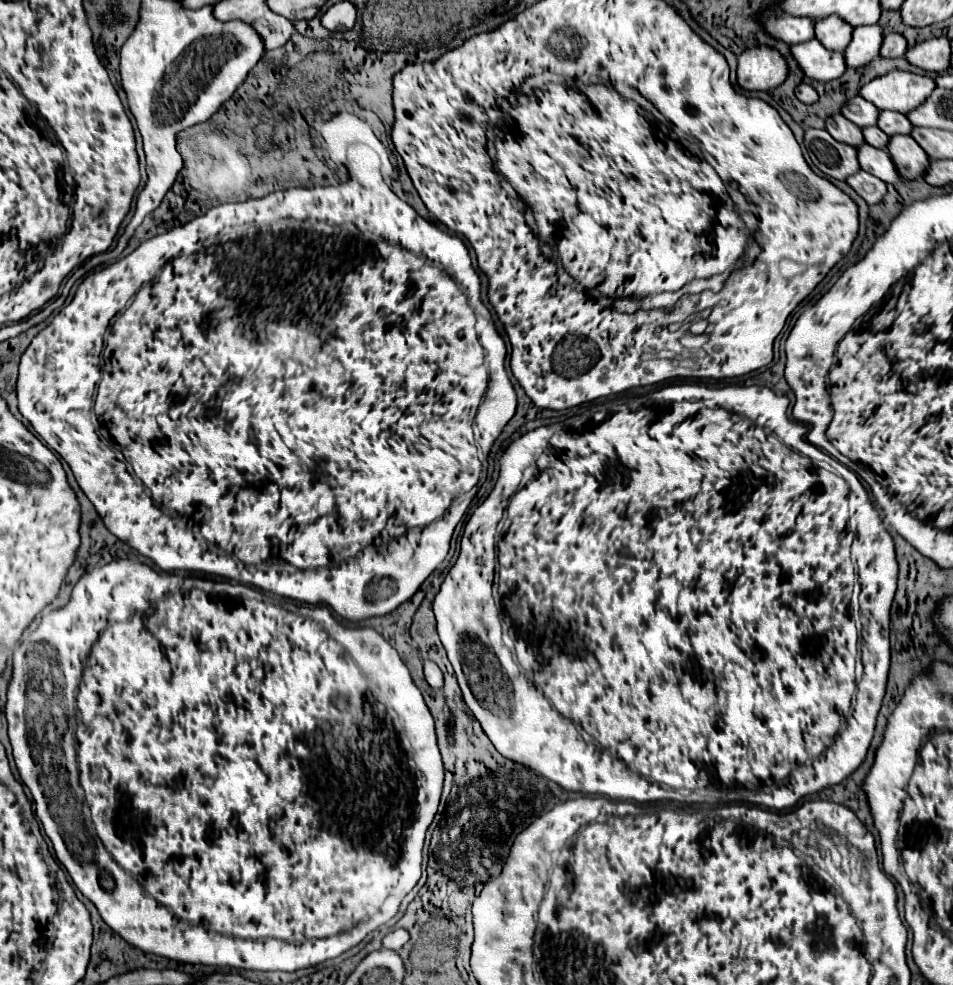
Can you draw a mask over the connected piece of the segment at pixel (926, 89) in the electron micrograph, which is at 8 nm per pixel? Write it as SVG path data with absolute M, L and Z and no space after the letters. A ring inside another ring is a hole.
M888 72L862 86L860 96L872 102L878 110L896 110L908 114L918 108L936 88L930 76L912 72Z

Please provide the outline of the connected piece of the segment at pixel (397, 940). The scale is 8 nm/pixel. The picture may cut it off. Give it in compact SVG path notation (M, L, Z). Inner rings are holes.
M392 930L382 938L382 948L386 950L400 950L410 940L406 930Z

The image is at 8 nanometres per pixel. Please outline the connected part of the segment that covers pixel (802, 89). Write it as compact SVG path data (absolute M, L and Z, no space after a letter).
M800 84L800 86L796 88L796 98L798 98L800 102L804 102L804 104L814 104L814 102L818 102L818 94L816 94L816 90L814 90L810 84Z

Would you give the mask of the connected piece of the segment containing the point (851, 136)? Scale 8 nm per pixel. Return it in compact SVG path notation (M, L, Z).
M834 114L826 120L826 132L842 142L842 144L850 144L854 148L858 148L860 144L864 144L864 136L862 136L862 130L856 128L856 124L852 124L850 120L846 120L844 116L840 114Z

